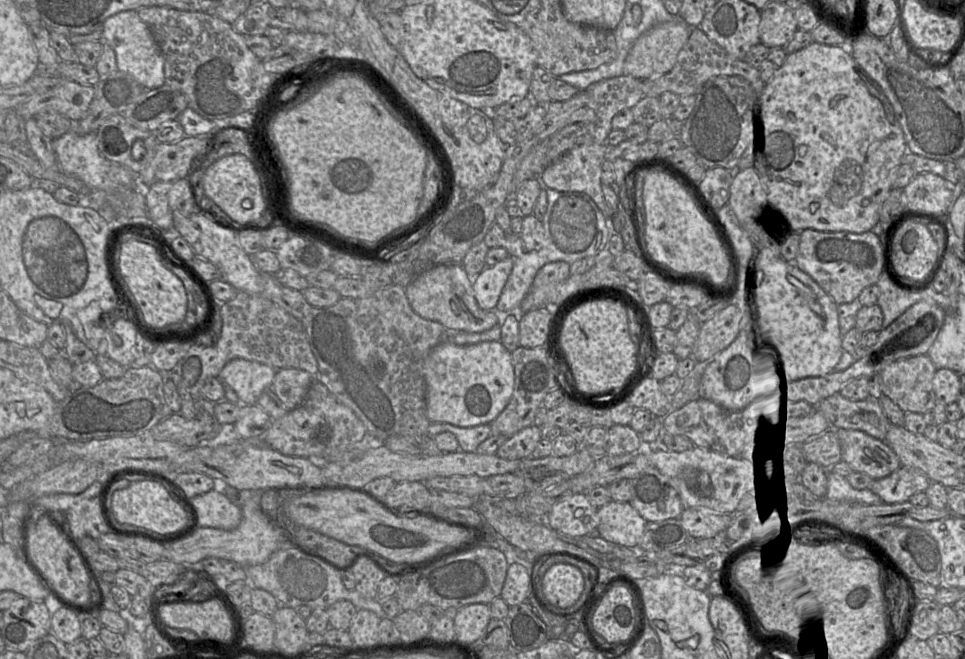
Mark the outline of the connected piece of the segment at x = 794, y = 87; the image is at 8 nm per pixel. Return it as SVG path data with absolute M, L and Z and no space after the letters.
M813 41L810 45L788 54L772 79L765 83L759 96L758 121L754 132L753 167L765 186L768 204L782 214L793 233L800 233L805 229L855 234L872 231L879 222L881 206L893 189L894 171L903 163L903 157L907 152L904 133L892 104L880 85L855 62L847 46L830 46Z

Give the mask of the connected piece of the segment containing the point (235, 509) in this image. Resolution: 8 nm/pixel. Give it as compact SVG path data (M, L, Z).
M213 489L191 498L201 528L236 529L242 520L239 506L229 500L223 489Z

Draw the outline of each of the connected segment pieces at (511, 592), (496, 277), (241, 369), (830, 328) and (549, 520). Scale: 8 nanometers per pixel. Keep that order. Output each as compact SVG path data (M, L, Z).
M529 562L528 566L511 563L508 567L500 597L509 605L527 601L530 586L538 567Z
M509 256L494 266L486 266L474 279L473 292L481 308L495 310L513 265L514 258Z
M235 359L221 370L218 379L236 394L239 404L252 405L271 386L276 371L275 368L256 361Z
M756 251L752 258L752 280L755 308L753 332L760 340L761 349L774 363L780 384L793 385L807 379L821 378L833 372L843 354L838 305L834 300L794 262L787 262L781 256Z
M574 493L560 498L545 516L545 524L554 531L582 537L594 534L598 527L598 509L584 493Z

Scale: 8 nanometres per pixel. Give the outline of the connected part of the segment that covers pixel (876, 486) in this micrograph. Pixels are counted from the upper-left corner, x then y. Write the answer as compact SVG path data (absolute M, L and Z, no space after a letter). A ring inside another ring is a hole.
M900 467L879 480L858 472L853 472L846 479L854 489L870 489L886 504L907 502L912 495L925 492L931 482L922 472L909 467Z

